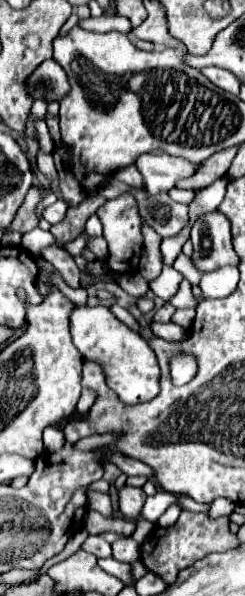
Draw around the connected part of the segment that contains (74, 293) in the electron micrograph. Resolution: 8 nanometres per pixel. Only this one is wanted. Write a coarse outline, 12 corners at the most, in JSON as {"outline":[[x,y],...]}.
{"outline":[[56,270],[52,272],[54,284],[74,304],[86,304],[84,288],[70,288]]}

